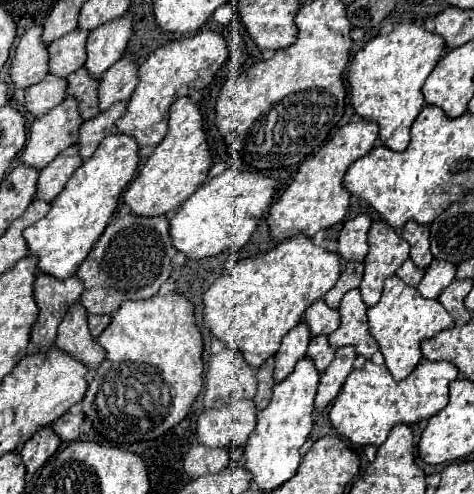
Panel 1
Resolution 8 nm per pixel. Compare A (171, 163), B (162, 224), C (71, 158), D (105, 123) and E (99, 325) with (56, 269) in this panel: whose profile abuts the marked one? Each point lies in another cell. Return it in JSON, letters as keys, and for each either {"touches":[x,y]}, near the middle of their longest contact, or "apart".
{"A":{"touches":[126,186]},"B":{"touches":[94,243]},"C":{"touches":[67,181]},"D":{"touches":[98,146]},"E":"apart"}

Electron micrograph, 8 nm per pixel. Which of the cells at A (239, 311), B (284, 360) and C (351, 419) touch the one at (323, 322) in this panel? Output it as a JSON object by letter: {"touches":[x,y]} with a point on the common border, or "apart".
{"A":{"touches":[310,306]},"B":{"touches":[307,327]},"C":"apart"}

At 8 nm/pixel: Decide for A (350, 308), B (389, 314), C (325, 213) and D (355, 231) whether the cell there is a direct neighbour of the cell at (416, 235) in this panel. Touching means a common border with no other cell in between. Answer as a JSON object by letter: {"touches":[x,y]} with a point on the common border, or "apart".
{"A":"apart","B":"apart","C":"apart","D":"apart"}

